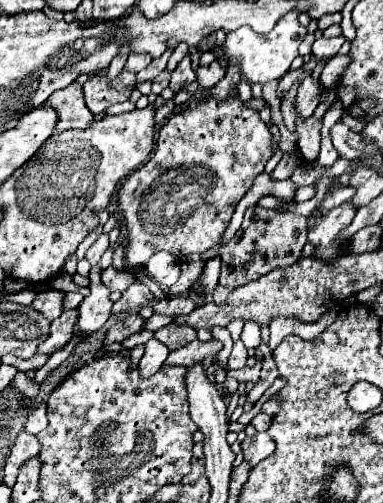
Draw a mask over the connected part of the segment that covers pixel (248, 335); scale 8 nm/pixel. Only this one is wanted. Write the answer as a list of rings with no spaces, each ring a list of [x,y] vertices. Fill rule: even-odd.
[[[246,322],[240,340],[248,346],[248,348],[258,348],[262,338],[260,338],[260,326],[256,322]]]

